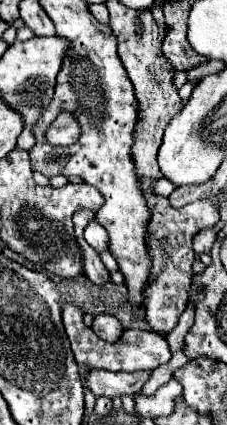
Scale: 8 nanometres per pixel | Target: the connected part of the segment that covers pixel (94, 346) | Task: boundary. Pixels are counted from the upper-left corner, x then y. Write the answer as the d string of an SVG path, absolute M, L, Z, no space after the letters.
M64 302L62 304L62 320L64 320L64 328L66 328L66 336L72 344L72 352L74 352L74 360L82 366L88 368L100 368L100 370L124 370L124 372L136 372L136 370L154 370L162 364L166 364L172 356L170 346L166 342L164 334L156 334L156 332L146 332L146 330L126 330L122 334L122 338L114 344L100 340L84 322L82 322L82 310L78 306L74 306L72 302Z

